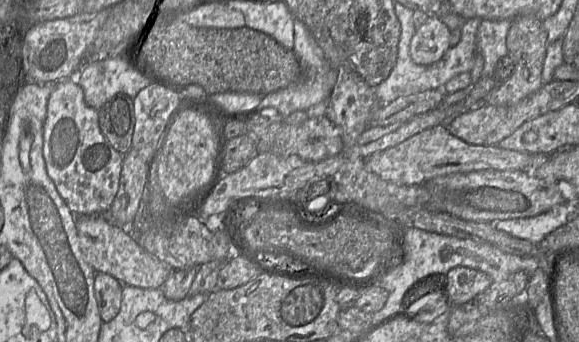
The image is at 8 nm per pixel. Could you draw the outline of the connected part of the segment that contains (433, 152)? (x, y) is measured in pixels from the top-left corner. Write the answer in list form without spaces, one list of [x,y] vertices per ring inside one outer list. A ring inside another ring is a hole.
[[[446,125],[419,132],[403,142],[365,158],[367,169],[385,181],[397,185],[423,184],[429,179],[454,173],[481,170],[531,171],[543,164],[550,154],[529,154],[503,149],[497,145],[478,146],[450,133]]]

